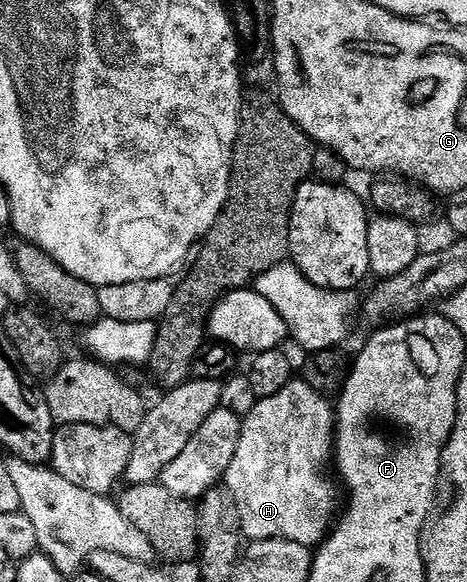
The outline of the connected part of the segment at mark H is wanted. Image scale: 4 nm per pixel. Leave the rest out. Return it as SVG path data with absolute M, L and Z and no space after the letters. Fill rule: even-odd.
M291 381L275 397L258 399L251 413L244 416L238 448L225 473L223 486L235 501L241 534L246 540L286 539L313 549L324 543L334 530L339 515L338 484L329 480L331 467L323 467L331 465L335 439L335 407L329 402L326 396L311 389L311 385ZM317 451L329 455L315 461L313 453ZM309 455L313 467L305 469ZM303 471L313 471L313 477L307 477Z

